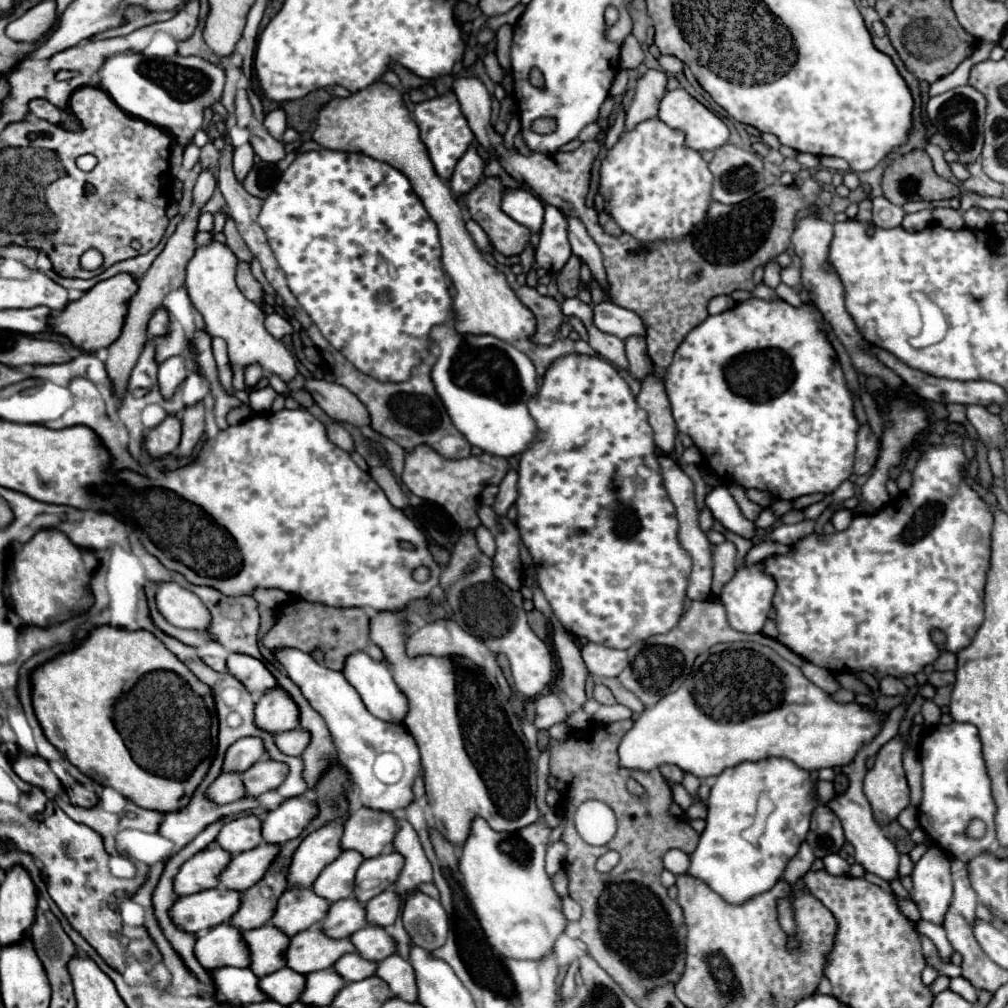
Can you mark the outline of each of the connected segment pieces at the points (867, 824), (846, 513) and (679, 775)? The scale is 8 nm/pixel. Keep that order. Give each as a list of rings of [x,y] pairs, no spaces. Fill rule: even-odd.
[[[905,705],[895,707],[895,709],[891,711],[889,719],[885,721],[881,733],[879,733],[871,743],[865,743],[865,745],[859,749],[859,753],[857,753],[853,762],[842,768],[843,773],[849,778],[849,789],[847,789],[845,793],[841,793],[841,795],[835,795],[835,797],[827,803],[827,807],[839,817],[839,821],[841,821],[841,825],[843,825],[843,831],[845,831],[845,839],[855,847],[855,859],[857,859],[857,863],[863,865],[869,873],[875,873],[875,875],[879,875],[879,877],[885,879],[885,881],[891,881],[891,879],[897,877],[899,853],[897,853],[895,845],[885,837],[885,833],[883,833],[883,829],[877,825],[877,821],[873,819],[871,805],[869,805],[869,801],[865,799],[861,787],[863,787],[863,779],[867,771],[867,757],[869,757],[869,755],[875,755],[875,753],[879,751],[879,747],[881,747],[879,743],[887,743],[889,739],[893,739],[893,737],[897,735],[897,731],[899,731],[899,721],[901,721],[905,709],[907,709]]]
[[[839,509],[839,511],[835,511],[835,513],[833,513],[833,517],[831,517],[833,525],[837,527],[837,531],[847,529],[847,527],[849,527],[849,523],[851,523],[851,519],[853,519],[853,513],[851,513],[849,509]]]
[[[661,767],[659,771],[665,777],[665,781],[667,781],[669,787],[673,787],[675,783],[683,781],[683,771],[679,771],[679,767]]]

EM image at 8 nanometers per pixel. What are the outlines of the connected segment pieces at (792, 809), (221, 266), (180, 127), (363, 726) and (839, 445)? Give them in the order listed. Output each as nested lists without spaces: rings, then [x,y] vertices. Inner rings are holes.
[[[779,757],[745,761],[725,769],[711,787],[711,795],[707,799],[707,827],[701,833],[697,849],[691,853],[687,873],[703,879],[727,903],[743,903],[769,891],[781,879],[787,859],[791,859],[799,849],[799,843],[805,841],[811,811],[817,805],[817,797],[811,795],[811,789],[813,783],[809,779],[809,771],[803,771],[791,761]],[[761,793],[765,793],[773,803],[773,813],[769,813],[765,829],[757,837],[757,845],[753,845],[747,841],[745,831],[755,823],[757,799]]]
[[[217,241],[209,245],[201,245],[195,249],[193,259],[187,263],[187,279],[185,289],[189,293],[191,303],[205,319],[205,329],[211,337],[221,337],[229,345],[229,359],[232,365],[232,385],[236,390],[246,389],[244,369],[249,363],[263,365],[265,371],[279,375],[283,381],[291,381],[297,375],[295,357],[287,351],[283,343],[273,339],[265,325],[265,313],[261,307],[243,297],[243,293],[235,285],[235,253]]]
[[[119,53],[107,57],[95,71],[95,83],[129,115],[167,129],[179,143],[187,145],[201,129],[203,109],[221,97],[225,71],[201,57],[183,57],[179,65],[143,53]]]
[[[275,649],[273,657],[285,667],[289,679],[301,689],[303,697],[311,703],[311,707],[325,719],[325,725],[331,731],[333,743],[339,751],[339,757],[343,759],[343,765],[351,771],[351,779],[355,779],[355,793],[361,805],[375,811],[395,811],[407,807],[407,803],[413,801],[413,791],[411,791],[413,781],[421,773],[419,749],[407,727],[397,723],[387,723],[371,715],[363,705],[363,701],[359,699],[357,691],[345,681],[343,673],[319,665],[315,659],[311,659],[309,653],[303,653],[299,649]],[[385,751],[395,753],[403,763],[403,779],[391,785],[379,781],[373,771],[375,759]]]
[[[747,299],[737,303],[733,309],[723,311],[719,315],[709,315],[701,325],[697,325],[677,347],[673,363],[665,373],[665,391],[671,401],[673,419],[677,423],[677,431],[689,435],[695,447],[705,455],[707,467],[715,471],[715,475],[727,483],[737,481],[743,489],[759,489],[769,491],[773,499],[787,499],[793,501],[801,495],[811,493],[833,493],[843,481],[847,481],[853,473],[855,461],[855,435],[859,423],[853,413],[853,399],[847,389],[843,371],[837,363],[835,351],[825,337],[823,325],[819,323],[821,313],[813,305],[803,305],[799,309],[791,307],[785,301],[761,301],[761,299]]]

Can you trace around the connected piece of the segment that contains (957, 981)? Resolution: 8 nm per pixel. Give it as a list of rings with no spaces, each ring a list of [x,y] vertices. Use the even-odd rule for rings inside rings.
[[[963,977],[951,979],[949,989],[955,991],[957,995],[961,995],[963,999],[967,999],[969,1003],[977,1003],[977,991],[971,987],[971,983],[967,983],[967,979],[963,979]]]

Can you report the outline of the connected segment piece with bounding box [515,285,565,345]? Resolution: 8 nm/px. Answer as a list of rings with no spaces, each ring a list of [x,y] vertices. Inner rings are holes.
[[[521,285],[515,289],[519,301],[533,311],[535,319],[537,319],[537,329],[533,335],[533,343],[537,345],[551,345],[555,341],[555,333],[559,329],[559,325],[563,323],[563,313],[561,307],[557,305],[555,299],[551,297],[543,297],[535,291],[535,287],[529,285]]]

